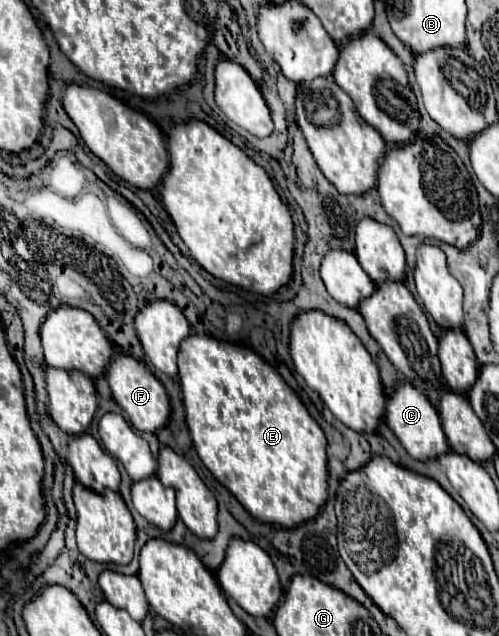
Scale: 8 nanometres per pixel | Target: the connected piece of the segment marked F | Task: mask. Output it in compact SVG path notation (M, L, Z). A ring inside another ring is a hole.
M125 353L115 355L111 359L107 371L105 371L105 377L107 377L107 383L111 387L115 403L127 413L129 421L133 423L133 427L137 431L151 431L153 433L153 431L157 431L159 427L163 427L167 423L169 411L171 411L167 391L155 379L155 375L151 371L147 371L145 365L139 363L135 357L129 357Z

